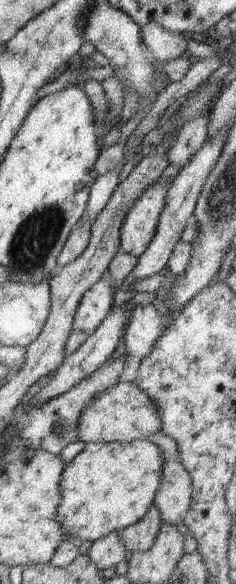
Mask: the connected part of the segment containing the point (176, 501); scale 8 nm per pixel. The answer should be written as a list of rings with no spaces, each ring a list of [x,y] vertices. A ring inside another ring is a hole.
[[[161,431],[148,435],[147,441],[153,442],[162,455],[161,481],[155,492],[154,504],[160,511],[163,521],[173,524],[182,521],[189,512],[192,496],[192,481],[189,472],[181,463],[176,441]]]

